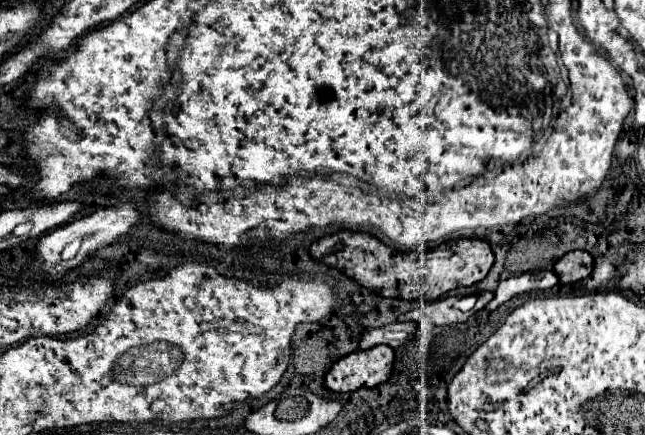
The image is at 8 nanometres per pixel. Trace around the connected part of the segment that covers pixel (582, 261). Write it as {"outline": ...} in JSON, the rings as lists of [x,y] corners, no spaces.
{"outline":[[[581,249],[569,251],[553,265],[553,271],[557,273],[559,283],[563,283],[563,285],[581,281],[593,271],[593,257]]]}

